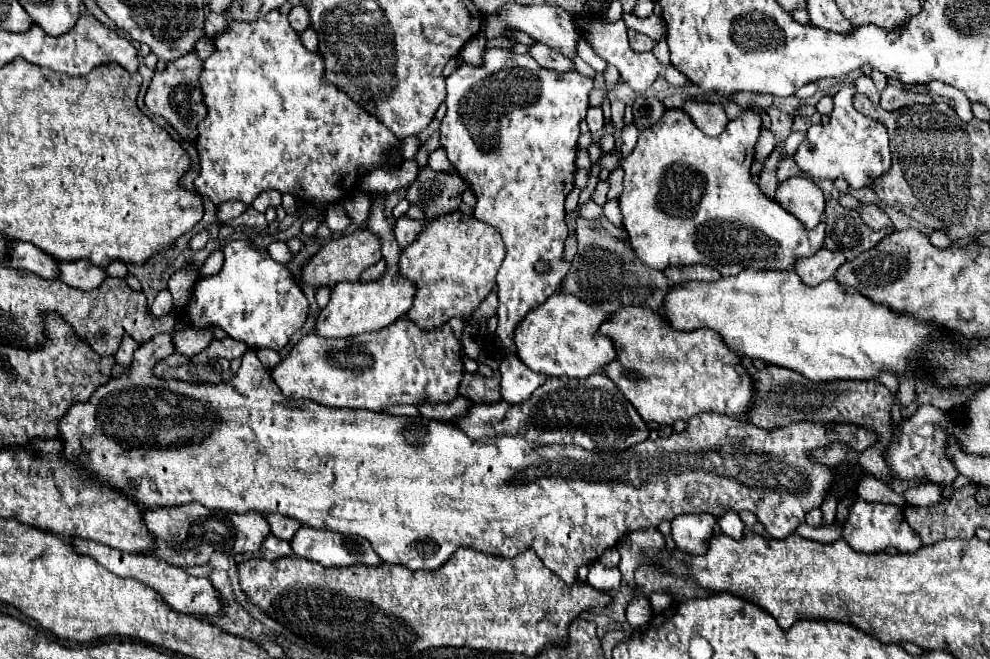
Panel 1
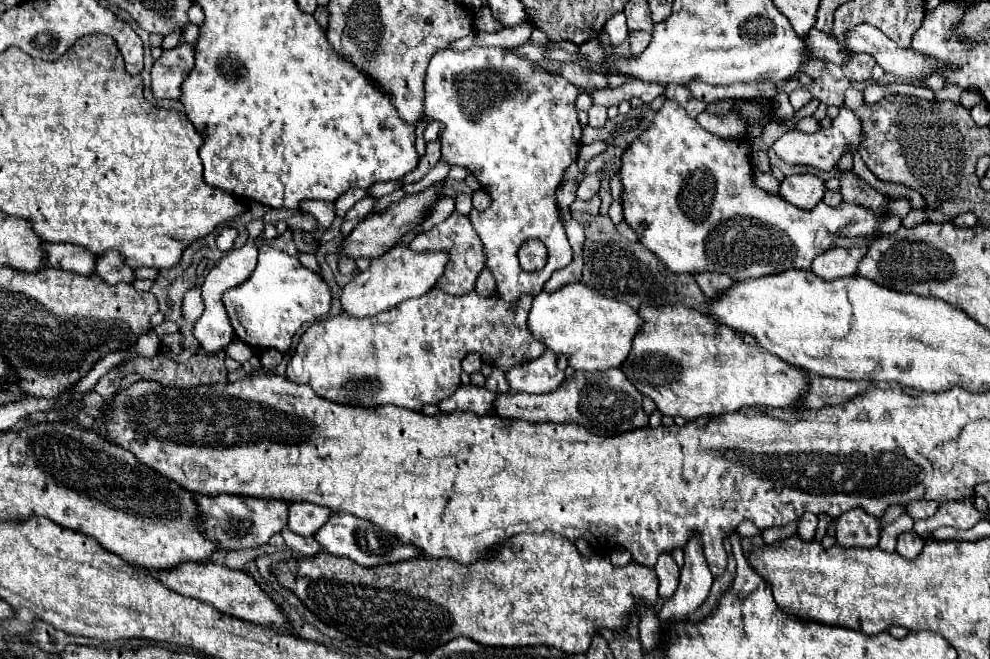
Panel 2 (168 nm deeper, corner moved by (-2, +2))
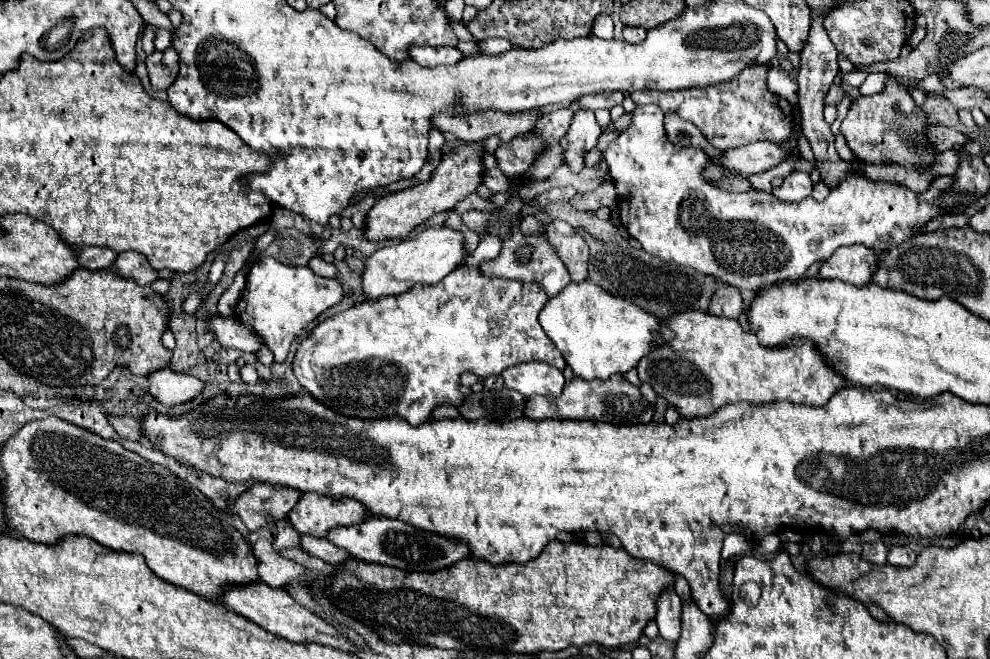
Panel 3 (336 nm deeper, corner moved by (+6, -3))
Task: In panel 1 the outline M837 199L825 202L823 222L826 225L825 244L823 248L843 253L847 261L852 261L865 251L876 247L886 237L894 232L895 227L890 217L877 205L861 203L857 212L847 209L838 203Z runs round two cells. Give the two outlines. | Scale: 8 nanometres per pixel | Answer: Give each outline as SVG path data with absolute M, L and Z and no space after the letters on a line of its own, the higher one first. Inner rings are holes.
M837 199L825 202L823 222L826 225L823 248L843 253L847 261L852 261L865 251L876 247L894 232L895 227L874 231L870 229L858 212L847 209Z
M861 203L858 207L857 212L860 214L860 219L874 231L880 231L881 229L890 228L893 223L890 217L877 205L872 203L867 204Z

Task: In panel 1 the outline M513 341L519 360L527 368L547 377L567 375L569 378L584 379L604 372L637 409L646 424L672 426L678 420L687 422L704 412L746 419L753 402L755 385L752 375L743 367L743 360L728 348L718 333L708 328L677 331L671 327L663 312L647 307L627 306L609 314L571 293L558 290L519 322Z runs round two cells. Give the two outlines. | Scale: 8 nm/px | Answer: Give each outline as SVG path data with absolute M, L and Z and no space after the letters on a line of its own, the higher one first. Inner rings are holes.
M558 290L519 322L513 334L516 354L527 368L547 377L567 375L569 378L584 379L603 372L604 366L616 358L616 348L610 337L598 333L600 325L609 317L610 314L600 308Z
M627 306L610 314L598 333L610 337L616 348L616 358L604 366L603 372L646 424L672 426L678 420L687 422L704 412L746 419L753 402L754 379L743 367L743 360L715 331L677 331L663 312Z

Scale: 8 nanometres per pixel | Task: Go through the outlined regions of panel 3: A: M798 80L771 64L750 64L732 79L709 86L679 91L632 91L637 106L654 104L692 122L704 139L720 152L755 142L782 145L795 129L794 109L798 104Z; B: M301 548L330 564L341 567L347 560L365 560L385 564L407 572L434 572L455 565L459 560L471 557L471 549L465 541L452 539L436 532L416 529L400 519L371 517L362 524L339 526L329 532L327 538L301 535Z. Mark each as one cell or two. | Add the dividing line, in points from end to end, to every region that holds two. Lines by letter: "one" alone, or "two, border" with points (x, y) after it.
A: two, border (772, 68), (767, 74), (767, 87), (773, 93), (783, 97), (792, 107)
B: two, border (326, 539), (329, 539), (339, 547), (343, 547), (351, 558)

